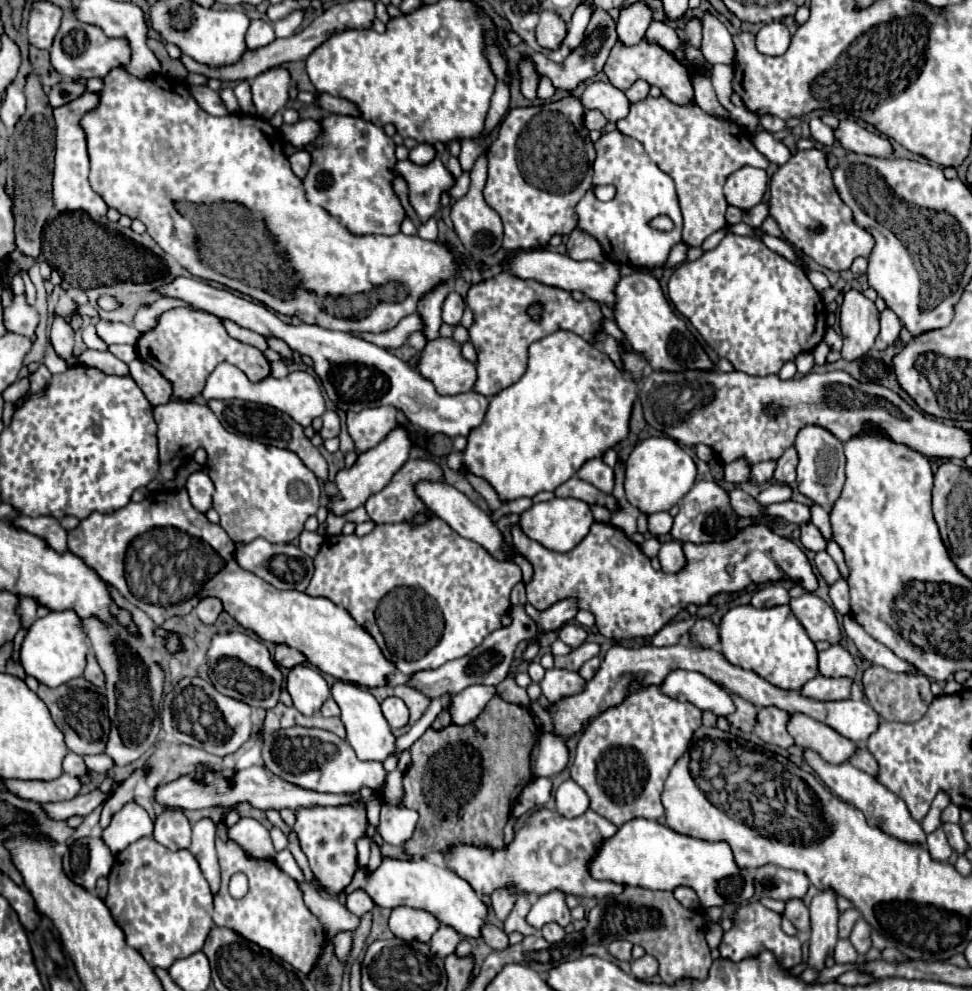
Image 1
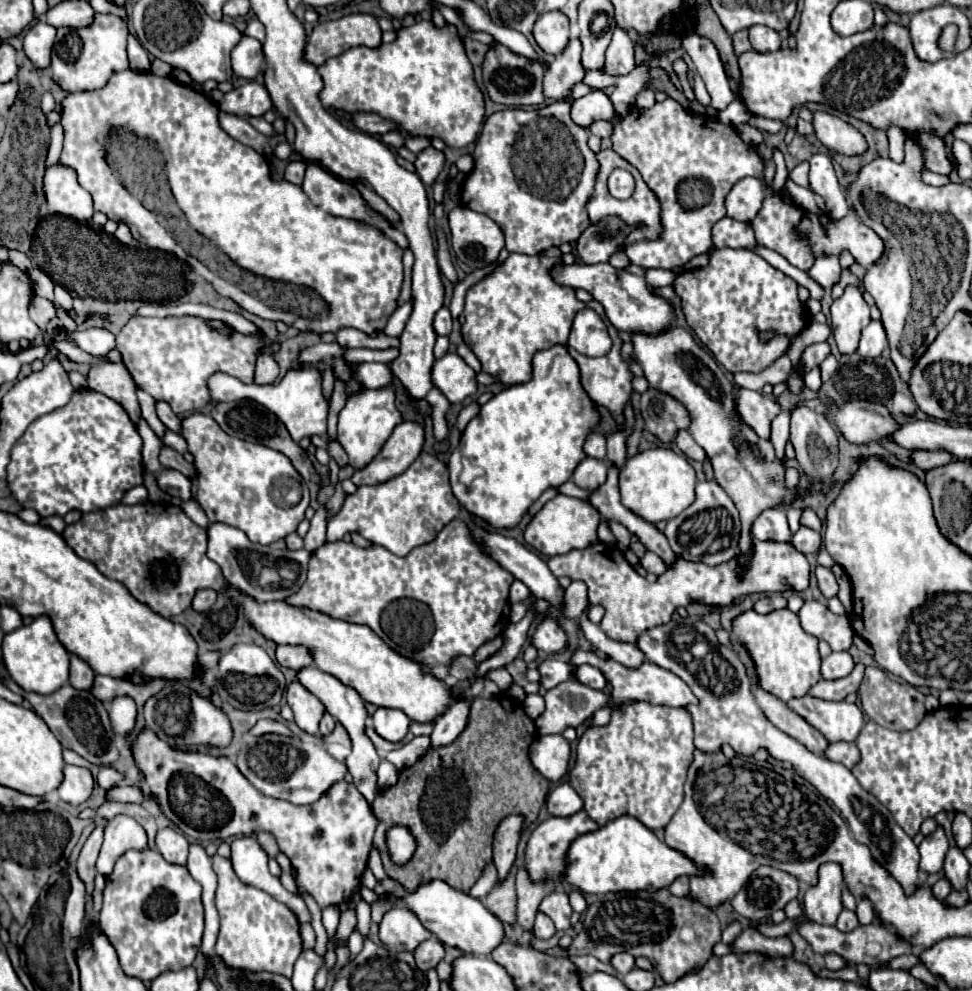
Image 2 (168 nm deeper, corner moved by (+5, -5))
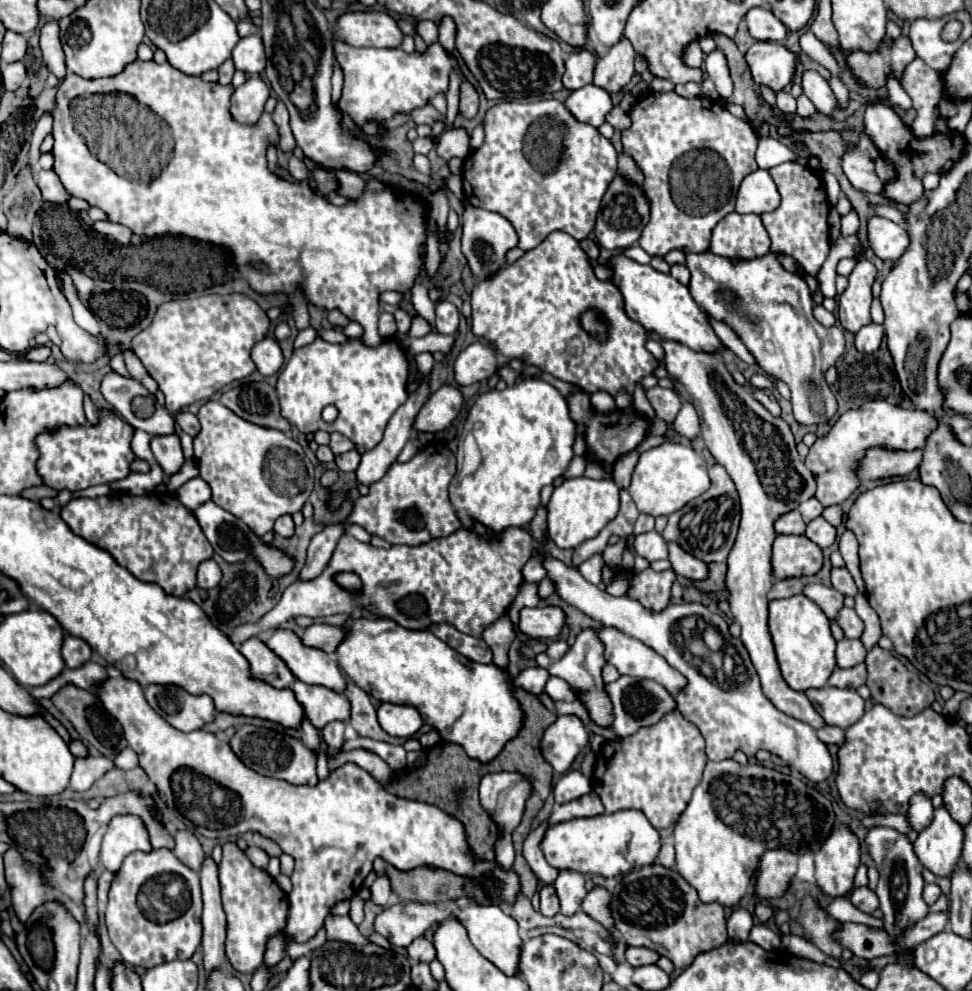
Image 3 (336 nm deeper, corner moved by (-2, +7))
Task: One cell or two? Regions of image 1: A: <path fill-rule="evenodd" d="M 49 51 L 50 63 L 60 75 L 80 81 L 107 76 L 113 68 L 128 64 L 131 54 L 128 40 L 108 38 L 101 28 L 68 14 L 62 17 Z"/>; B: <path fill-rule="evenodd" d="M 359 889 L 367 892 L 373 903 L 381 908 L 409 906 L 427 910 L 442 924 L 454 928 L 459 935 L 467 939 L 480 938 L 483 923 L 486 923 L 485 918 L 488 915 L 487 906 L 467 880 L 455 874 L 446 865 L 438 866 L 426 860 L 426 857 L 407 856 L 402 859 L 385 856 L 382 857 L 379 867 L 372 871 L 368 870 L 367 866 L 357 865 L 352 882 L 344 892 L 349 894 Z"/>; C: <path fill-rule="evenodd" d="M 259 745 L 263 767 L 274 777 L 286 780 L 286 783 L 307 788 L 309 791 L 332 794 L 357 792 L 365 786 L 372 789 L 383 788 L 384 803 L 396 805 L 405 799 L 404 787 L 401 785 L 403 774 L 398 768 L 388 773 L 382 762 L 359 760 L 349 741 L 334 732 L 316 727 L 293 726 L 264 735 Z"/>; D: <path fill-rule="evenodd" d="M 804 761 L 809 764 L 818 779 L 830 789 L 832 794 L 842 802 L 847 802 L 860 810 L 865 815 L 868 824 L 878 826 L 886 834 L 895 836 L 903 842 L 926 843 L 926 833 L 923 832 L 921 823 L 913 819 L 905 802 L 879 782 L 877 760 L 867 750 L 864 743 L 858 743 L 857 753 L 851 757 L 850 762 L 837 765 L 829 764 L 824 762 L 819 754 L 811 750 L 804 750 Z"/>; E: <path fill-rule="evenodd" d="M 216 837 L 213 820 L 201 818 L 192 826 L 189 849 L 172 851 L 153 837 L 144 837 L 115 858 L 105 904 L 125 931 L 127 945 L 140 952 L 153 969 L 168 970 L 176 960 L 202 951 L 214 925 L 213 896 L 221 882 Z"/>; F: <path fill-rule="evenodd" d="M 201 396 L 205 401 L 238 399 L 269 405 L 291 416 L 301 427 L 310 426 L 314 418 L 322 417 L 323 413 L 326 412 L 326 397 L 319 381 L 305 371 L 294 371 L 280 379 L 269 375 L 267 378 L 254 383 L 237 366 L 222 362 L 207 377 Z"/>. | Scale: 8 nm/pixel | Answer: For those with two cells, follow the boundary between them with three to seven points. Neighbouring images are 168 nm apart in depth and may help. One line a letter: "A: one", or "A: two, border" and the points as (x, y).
A: one
B: one
C: one
D: two, border (850, 762), (854, 767), (869, 773), (877, 779)
E: two, border (189, 849), (208, 883), (209, 891), (213, 895)
F: one

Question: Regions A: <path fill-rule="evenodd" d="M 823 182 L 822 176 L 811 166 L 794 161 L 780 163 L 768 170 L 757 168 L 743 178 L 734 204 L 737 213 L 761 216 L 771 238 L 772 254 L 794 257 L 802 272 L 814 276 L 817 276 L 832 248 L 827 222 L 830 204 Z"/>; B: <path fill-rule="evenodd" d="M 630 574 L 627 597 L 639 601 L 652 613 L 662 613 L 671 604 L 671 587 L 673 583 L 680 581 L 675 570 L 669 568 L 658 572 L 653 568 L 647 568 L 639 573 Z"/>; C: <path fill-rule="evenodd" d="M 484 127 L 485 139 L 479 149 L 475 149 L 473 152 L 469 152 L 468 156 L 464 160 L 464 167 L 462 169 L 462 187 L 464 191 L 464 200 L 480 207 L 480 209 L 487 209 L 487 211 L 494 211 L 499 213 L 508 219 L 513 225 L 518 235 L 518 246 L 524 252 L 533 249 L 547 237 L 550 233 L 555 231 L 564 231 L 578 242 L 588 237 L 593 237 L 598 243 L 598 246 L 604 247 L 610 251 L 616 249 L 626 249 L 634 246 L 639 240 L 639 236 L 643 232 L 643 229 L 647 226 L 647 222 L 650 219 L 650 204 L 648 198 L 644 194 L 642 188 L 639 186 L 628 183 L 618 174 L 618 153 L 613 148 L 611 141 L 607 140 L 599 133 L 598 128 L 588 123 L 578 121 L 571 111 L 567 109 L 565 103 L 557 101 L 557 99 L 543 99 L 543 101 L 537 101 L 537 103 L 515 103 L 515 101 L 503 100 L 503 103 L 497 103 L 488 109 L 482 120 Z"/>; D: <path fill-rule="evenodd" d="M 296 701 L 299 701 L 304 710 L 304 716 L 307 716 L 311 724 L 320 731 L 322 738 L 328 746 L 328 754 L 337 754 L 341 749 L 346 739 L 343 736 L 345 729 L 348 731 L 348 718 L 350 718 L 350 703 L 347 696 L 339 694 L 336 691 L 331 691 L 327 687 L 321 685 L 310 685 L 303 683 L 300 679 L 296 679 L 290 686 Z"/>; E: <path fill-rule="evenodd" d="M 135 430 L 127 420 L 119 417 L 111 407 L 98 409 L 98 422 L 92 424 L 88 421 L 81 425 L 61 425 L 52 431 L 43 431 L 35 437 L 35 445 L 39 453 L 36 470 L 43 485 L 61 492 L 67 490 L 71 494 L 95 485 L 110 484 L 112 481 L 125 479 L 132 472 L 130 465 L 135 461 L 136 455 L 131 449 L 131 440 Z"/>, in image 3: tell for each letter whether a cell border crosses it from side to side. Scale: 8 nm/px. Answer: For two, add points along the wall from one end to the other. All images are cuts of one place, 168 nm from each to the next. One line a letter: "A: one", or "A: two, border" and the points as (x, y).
A: two, border (768, 169), (768, 173), (780, 196), (780, 201), (772, 210), (763, 212), (760, 215)
B: one
C: two, border (617, 173), (602, 195), (595, 223), (590, 232), (591, 234)
D: two, border (347, 725), (342, 720), (331, 720), (320, 732)
E: one

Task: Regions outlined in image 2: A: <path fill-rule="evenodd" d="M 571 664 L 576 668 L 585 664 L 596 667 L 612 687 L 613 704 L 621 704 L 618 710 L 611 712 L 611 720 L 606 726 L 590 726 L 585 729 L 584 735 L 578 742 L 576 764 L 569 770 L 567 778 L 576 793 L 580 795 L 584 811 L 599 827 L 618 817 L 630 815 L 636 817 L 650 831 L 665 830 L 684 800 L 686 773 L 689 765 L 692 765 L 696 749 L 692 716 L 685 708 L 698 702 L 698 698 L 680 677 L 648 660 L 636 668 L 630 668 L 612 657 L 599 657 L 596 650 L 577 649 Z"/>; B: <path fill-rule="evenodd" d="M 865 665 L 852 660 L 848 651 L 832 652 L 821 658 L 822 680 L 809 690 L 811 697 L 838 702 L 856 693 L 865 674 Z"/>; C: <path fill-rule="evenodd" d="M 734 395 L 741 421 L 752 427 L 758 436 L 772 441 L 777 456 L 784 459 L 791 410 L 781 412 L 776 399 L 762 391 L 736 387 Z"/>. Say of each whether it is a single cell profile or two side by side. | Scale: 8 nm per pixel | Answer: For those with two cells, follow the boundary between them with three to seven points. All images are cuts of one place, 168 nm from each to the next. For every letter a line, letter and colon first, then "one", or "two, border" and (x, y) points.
A: two, border (621, 704), (625, 701), (644, 700), (651, 704), (684, 708)
B: two, border (855, 664), (853, 669), (845, 676), (835, 679), (822, 678)
C: two, border (781, 412), (769, 424), (769, 438)

